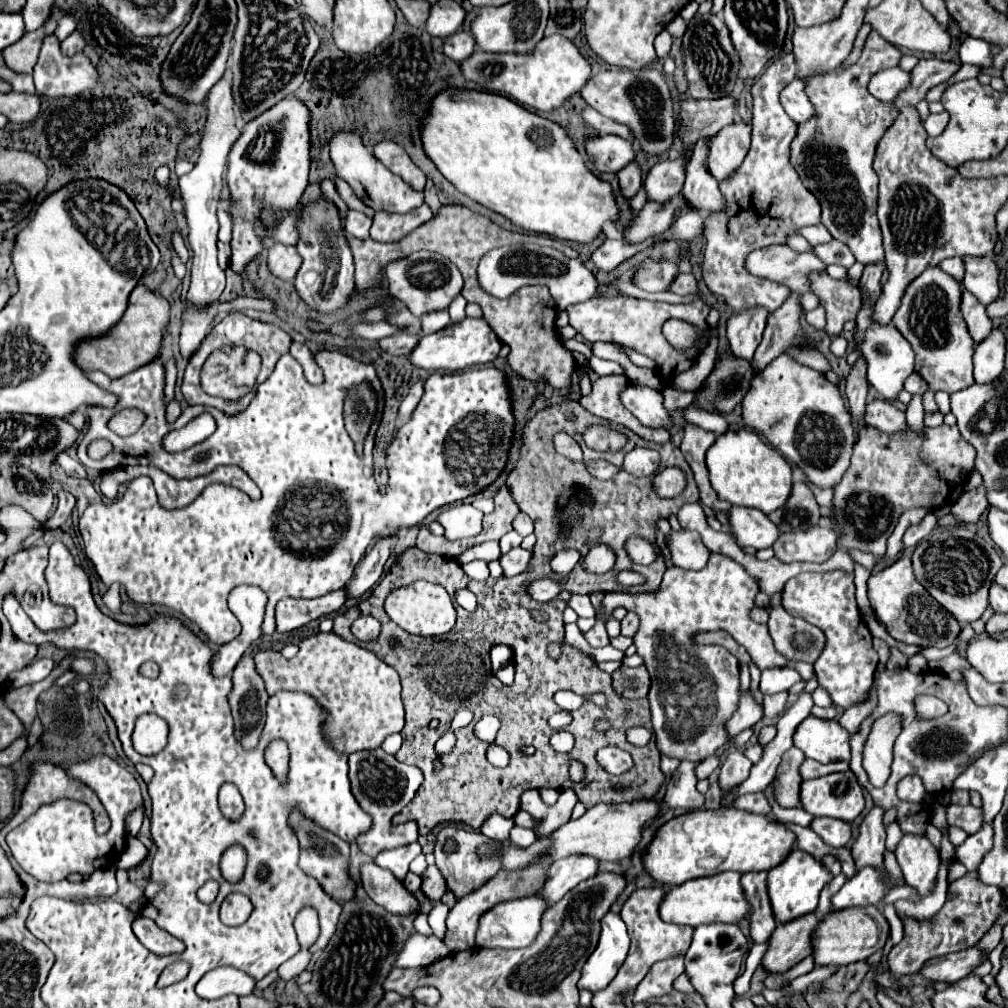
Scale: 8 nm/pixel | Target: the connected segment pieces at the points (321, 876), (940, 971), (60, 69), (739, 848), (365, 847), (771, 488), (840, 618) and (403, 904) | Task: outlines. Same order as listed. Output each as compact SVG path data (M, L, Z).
M292 810L290 818L288 818L290 826L296 830L296 836L298 836L298 842L300 842L300 858L298 858L298 866L314 876L322 888L338 902L344 902L344 900L350 900L354 896L354 890L356 890L356 884L350 880L348 872L346 872L346 866L348 866L348 858L350 858L350 848L348 848L348 842L344 842L342 838L336 838L332 832L324 830L322 826L314 826L314 822L306 822L304 814L300 814L298 810Z
M978 946L946 954L944 958L928 960L918 974L930 982L958 982L982 964L982 950Z
M46 36L40 48L38 62L34 66L34 84L40 96L48 96L48 98L78 96L86 90L92 90L96 84L100 84L100 72L83 51L74 56L66 56L60 52L60 40L56 36L50 36L50 38Z
M736 808L694 810L662 824L642 856L644 870L660 884L680 886L686 880L714 876L726 870L752 872L778 866L792 850L796 836L768 816L750 814Z
M382 748L378 750L362 750L350 754L350 788L360 804L360 808L372 818L372 830L368 834L360 834L356 840L358 848L374 858L378 852L410 844L418 840L418 828L404 828L404 826L392 826L392 816L400 812L416 794L416 790L422 784L422 772L416 766L400 764L394 756L386 754Z
M746 428L718 436L706 452L706 466L718 498L732 506L750 506L770 514L784 506L792 492L792 468L786 458L768 446L756 432Z
M846 572L798 574L786 582L782 592L782 606L788 610L788 614L804 618L826 634L826 648L816 660L814 670L818 684L828 690L834 704L848 708L864 702L878 666L878 654L872 648L872 634L866 628L860 610L856 608L854 578Z
M374 862L360 864L360 882L366 894L392 914L418 914L418 900L392 876Z

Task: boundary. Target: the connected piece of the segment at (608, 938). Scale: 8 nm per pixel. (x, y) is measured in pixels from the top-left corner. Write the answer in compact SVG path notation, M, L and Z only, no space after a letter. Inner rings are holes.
M608 912L602 918L602 932L596 950L586 960L582 968L582 978L578 980L578 988L588 988L590 992L604 990L616 972L620 970L626 954L628 954L628 932L620 914Z

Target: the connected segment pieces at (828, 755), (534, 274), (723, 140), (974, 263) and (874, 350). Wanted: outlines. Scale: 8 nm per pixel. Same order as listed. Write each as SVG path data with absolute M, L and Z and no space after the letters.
M808 716L800 722L794 738L794 746L800 748L808 758L822 764L836 760L850 760L850 734L836 720L822 720Z
M516 244L490 250L478 264L478 282L484 292L496 298L508 298L526 284L544 284L550 288L558 310L566 310L576 302L592 298L598 288L594 274L580 260L568 258L556 248L544 248L538 244Z
M734 122L724 126L716 136L708 140L708 156L706 168L718 180L728 180L734 170L740 168L744 156L748 154L750 142L750 126L744 122Z
M962 256L964 262L964 280L962 284L982 302L990 304L996 300L1000 286L998 286L998 268L990 256L984 258L968 258Z
M850 274L846 276L848 282L852 282L858 290L860 290L860 300L862 300L862 308L856 316L856 330L854 330L854 350L858 350L862 354L862 358L866 360L866 368L868 368L868 382L884 396L884 398L894 398L896 394L902 390L904 380L914 372L914 352L908 344L908 340L896 330L896 326L890 324L880 324L874 320L874 302L868 294L868 290L860 288L860 280L852 278Z

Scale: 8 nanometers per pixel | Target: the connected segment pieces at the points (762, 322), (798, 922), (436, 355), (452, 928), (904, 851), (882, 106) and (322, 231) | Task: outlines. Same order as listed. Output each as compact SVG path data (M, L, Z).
M762 308L732 314L732 318L728 320L728 340L730 350L736 358L752 360L766 326L766 318L768 312Z
M816 914L800 916L792 922L780 924L770 936L770 948L762 960L768 972L786 972L802 958L812 954L812 930L820 918Z
M466 318L460 324L448 324L444 330L436 334L422 336L416 348L412 350L412 354L408 356L408 360L416 368L422 368L428 372L436 372L436 370L456 372L468 366L482 366L482 364L494 362L498 358L500 348L502 348L502 342L496 338L496 334L492 332L492 328L484 318Z
M548 862L542 864L534 864L528 866L524 870L514 870L514 872L506 872L506 870L499 870L499 872L486 882L482 884L478 890L466 894L464 898L460 898L454 908L450 910L448 918L446 918L446 936L444 936L444 944L448 946L450 952L460 952L460 950L468 950L474 944L474 936L476 936L476 928L478 928L478 920L480 916L492 908L496 902L504 902L510 898L522 898L522 896L530 896L532 890L538 890L542 880L544 880L544 872L548 870Z
M904 834L894 854L902 868L906 884L914 886L922 896L926 896L936 882L940 864L938 850L930 844L926 836Z
M870 32L856 64L848 68L840 64L836 70L808 76L804 80L806 94L816 108L816 118L798 124L790 150L792 166L796 166L800 180L816 194L822 206L822 224L832 238L844 242L862 264L884 260L882 232L876 218L878 174L872 168L872 160L876 142L898 116L892 102L876 100L868 92L868 82L876 72L898 66L900 58L902 52L898 48Z
M322 200L304 210L300 220L298 252L302 256L302 266L296 274L296 292L306 306L326 314L344 308L354 292L354 260L340 228L338 210L332 202Z

